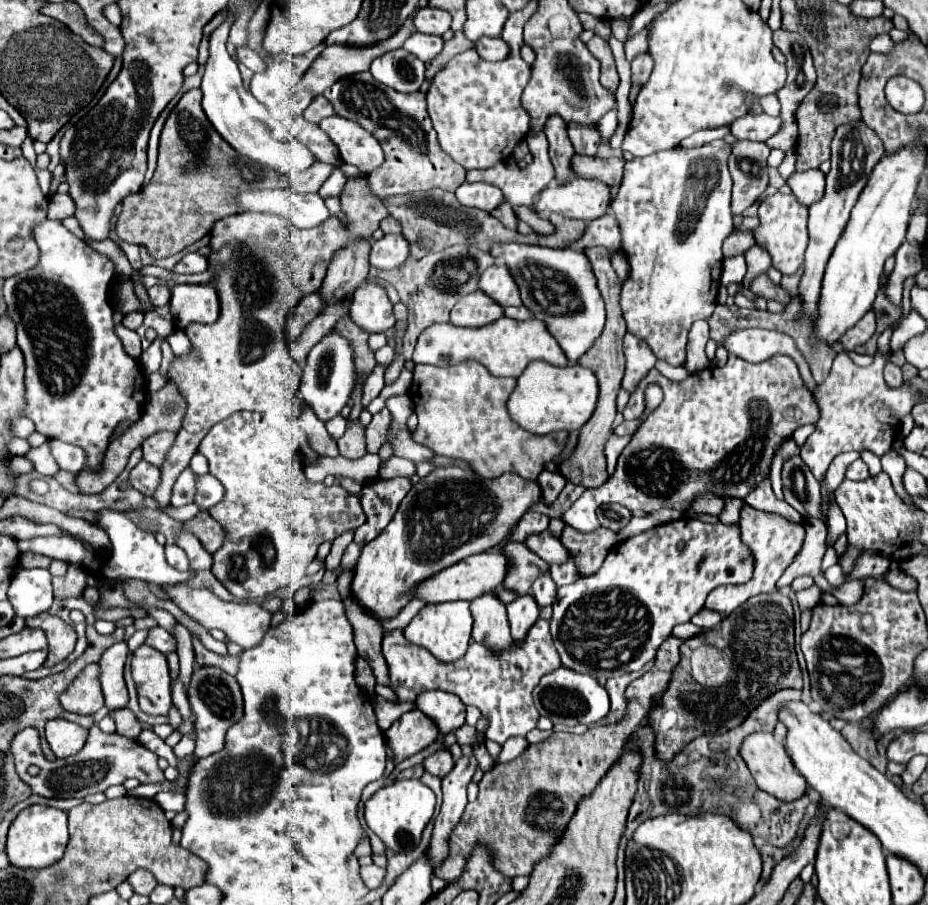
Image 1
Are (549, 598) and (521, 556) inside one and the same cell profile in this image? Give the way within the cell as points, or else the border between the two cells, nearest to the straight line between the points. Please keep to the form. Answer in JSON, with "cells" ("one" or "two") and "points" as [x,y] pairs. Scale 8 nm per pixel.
{"cells":"two","points":[[530,593],[532,583],[535,582],[535,580],[544,571],[549,571]]}

